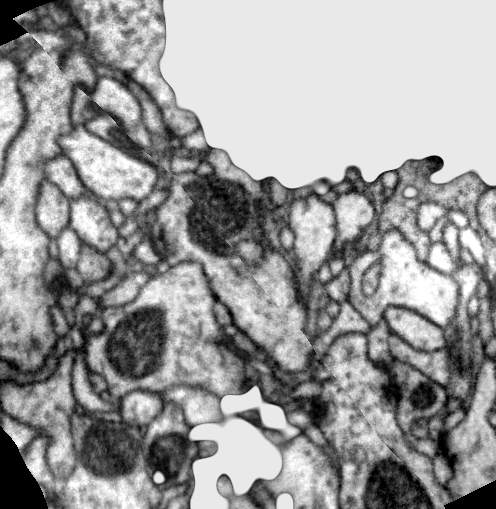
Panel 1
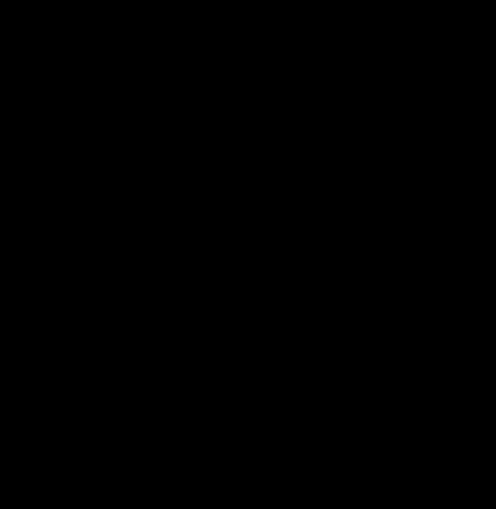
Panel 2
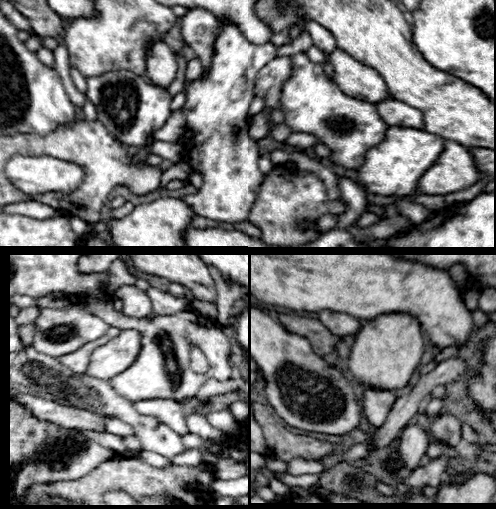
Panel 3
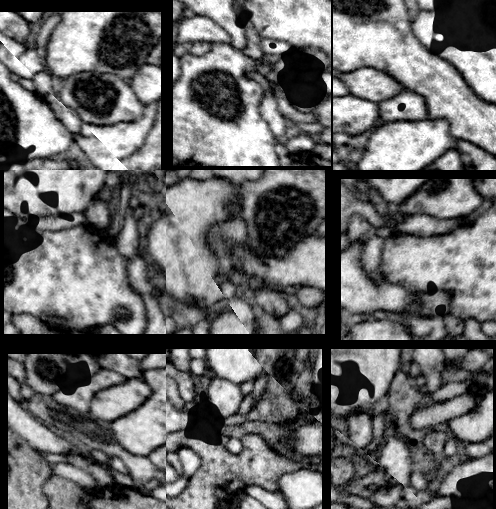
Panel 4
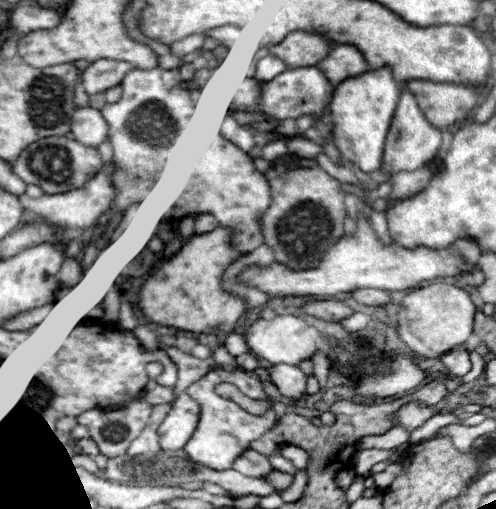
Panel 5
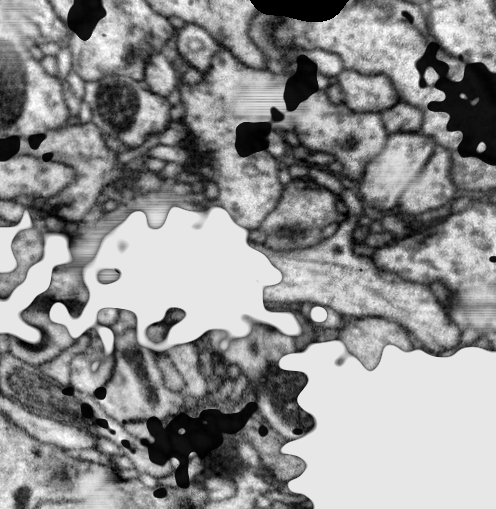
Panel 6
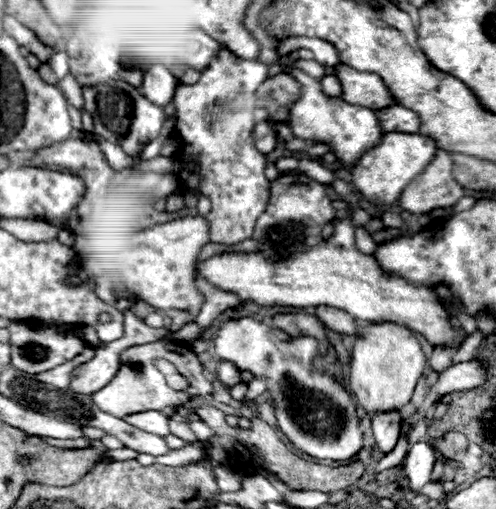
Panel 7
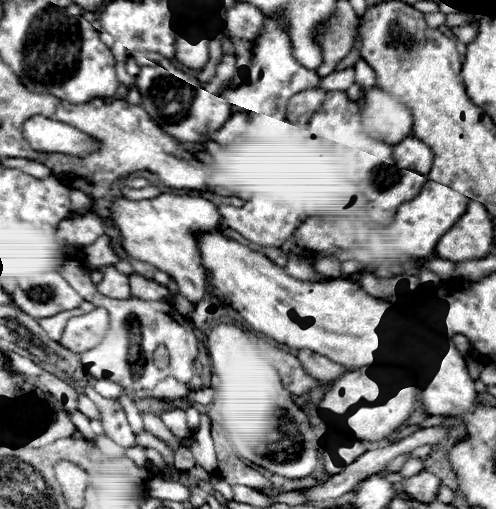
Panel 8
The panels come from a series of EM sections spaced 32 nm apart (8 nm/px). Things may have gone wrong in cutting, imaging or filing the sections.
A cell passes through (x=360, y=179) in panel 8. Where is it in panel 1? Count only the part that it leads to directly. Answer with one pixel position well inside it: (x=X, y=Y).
(x=92, y=222)

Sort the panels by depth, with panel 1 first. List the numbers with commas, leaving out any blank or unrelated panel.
1, 4, 5, 7, 6, 3, 8

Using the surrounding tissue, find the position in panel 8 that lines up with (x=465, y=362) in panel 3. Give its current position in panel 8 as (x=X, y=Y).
(x=459, y=429)

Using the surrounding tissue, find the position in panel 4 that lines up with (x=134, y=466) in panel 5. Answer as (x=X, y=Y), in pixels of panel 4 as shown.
(x=57, y=411)

